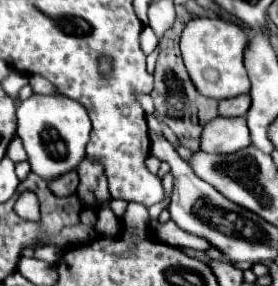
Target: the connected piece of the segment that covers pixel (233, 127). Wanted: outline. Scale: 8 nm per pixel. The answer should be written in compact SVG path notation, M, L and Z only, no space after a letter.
M215 117L203 127L201 151L205 153L235 153L251 143L245 117Z

